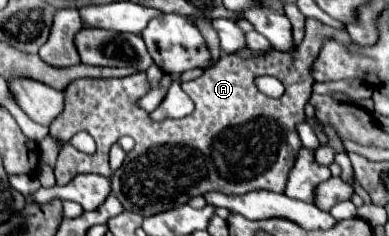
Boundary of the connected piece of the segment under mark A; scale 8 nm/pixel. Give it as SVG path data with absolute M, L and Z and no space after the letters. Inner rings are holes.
M306 19L306 35L304 41L292 53L260 53L254 57L238 57L222 55L218 63L204 71L200 77L182 83L186 95L194 101L194 111L182 119L164 119L152 121L146 111L136 107L136 101L148 93L148 81L144 73L134 73L124 79L76 79L64 89L64 111L50 125L50 133L62 139L66 145L62 147L56 161L58 181L70 179L70 151L76 151L68 141L78 133L86 131L90 135L100 135L100 123L108 123L110 135L130 135L136 139L134 149L126 155L120 169L116 169L110 177L112 193L124 205L124 211L140 213L142 217L150 217L156 213L164 213L166 209L174 209L174 205L186 205L192 197L220 191L226 195L246 195L256 189L266 189L272 193L282 193L286 185L288 171L296 161L296 153L302 143L296 133L296 125L304 121L304 105L312 95L312 85L316 83L312 77L312 61L320 55L320 49L326 39L334 39L342 45L350 45L352 39L344 29L332 29L316 19ZM262 76L277 77L284 85L284 95L280 99L266 97L254 85L254 79Z

